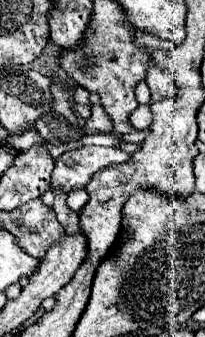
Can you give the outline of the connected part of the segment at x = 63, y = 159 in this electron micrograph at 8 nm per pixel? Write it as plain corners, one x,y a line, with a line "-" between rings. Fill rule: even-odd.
82,146
70,152
64,152
56,160
56,168
52,172
50,188
56,192
72,192
80,190
88,184
92,174
110,164
126,162
130,154
120,148
104,148
104,146

